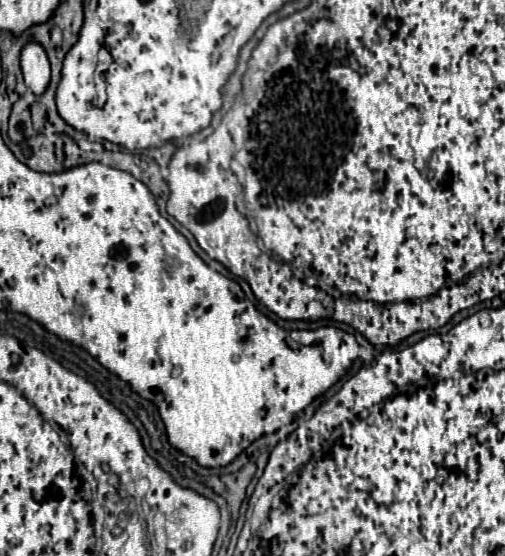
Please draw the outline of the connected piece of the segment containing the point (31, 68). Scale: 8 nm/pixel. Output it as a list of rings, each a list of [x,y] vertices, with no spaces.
[[[29,43],[21,51],[21,69],[25,77],[25,85],[35,93],[41,95],[49,87],[51,81],[51,69],[49,69],[49,59],[43,51],[41,45]]]

